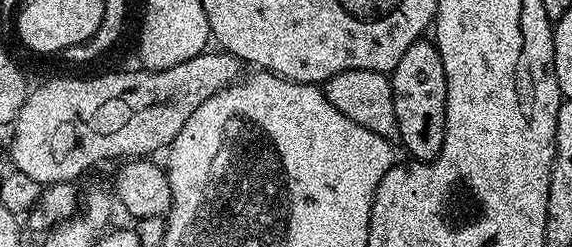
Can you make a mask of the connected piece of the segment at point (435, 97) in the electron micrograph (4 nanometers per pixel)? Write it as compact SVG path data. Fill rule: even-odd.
M419 39L404 51L400 63L389 74L392 98L395 99L398 137L418 163L434 161L444 147L446 126L446 76L438 46L430 39Z

